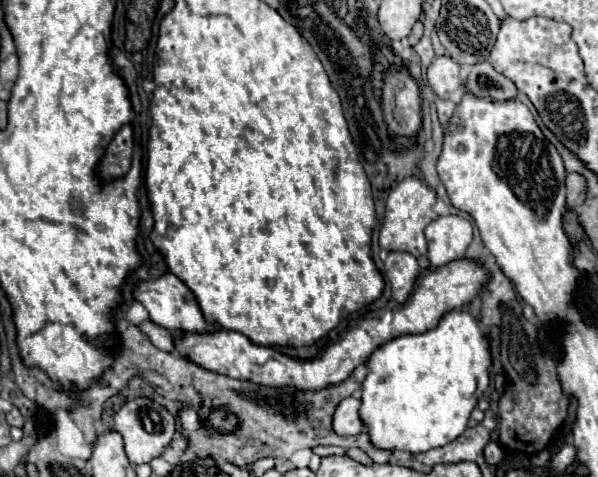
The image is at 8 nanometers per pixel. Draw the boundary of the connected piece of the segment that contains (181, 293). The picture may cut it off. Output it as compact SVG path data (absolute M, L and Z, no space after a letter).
M170 272L162 274L160 278L154 278L154 280L140 280L136 284L136 288L132 290L132 296L148 310L150 320L156 322L158 326L166 328L166 330L172 330L172 332L178 332L178 330L184 330L184 332L210 332L212 330L212 326L204 320L194 294L188 290L188 286L182 280L178 280Z

